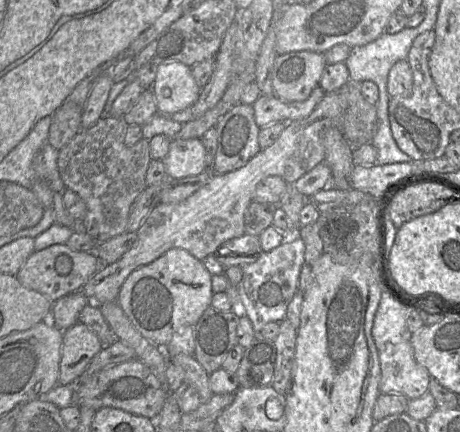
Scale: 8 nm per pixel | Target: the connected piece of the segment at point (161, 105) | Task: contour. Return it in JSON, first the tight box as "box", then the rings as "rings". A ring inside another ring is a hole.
{"box":[151,61,201,115],"rings":[[[179,61],[158,65],[151,90],[154,93],[158,113],[164,115],[172,115],[191,107],[201,92],[191,67]]]}

